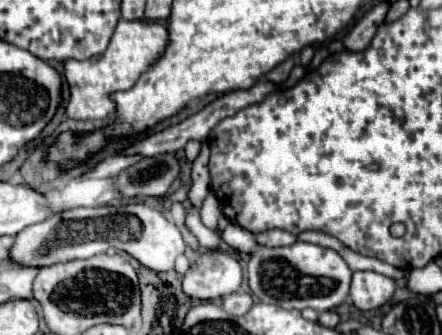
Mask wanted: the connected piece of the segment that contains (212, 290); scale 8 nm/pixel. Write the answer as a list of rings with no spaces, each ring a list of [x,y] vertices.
[[[203,252],[183,276],[183,292],[197,300],[217,300],[233,294],[241,286],[241,266],[225,252]]]

